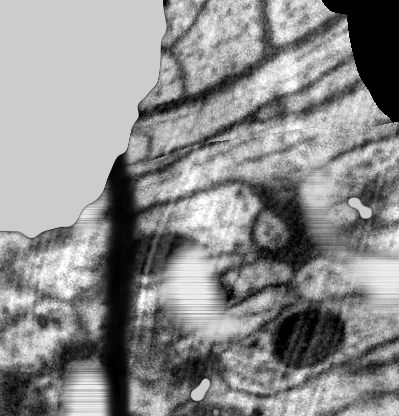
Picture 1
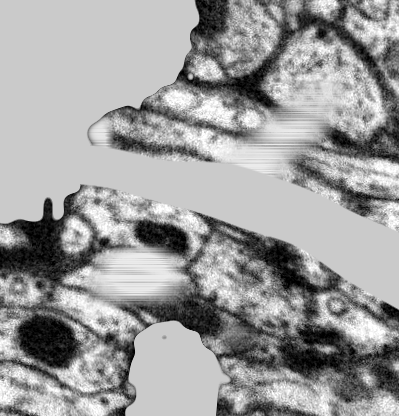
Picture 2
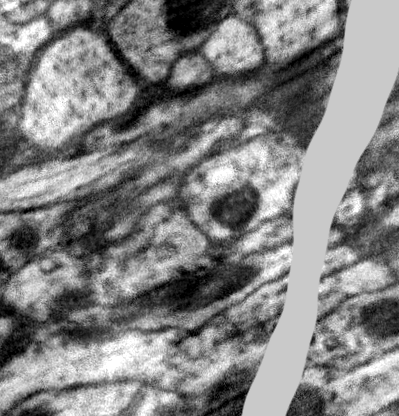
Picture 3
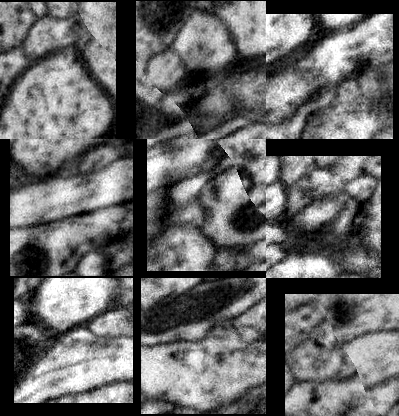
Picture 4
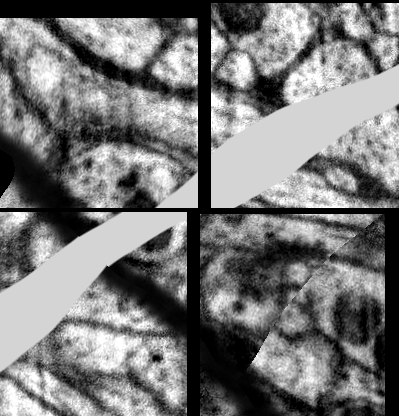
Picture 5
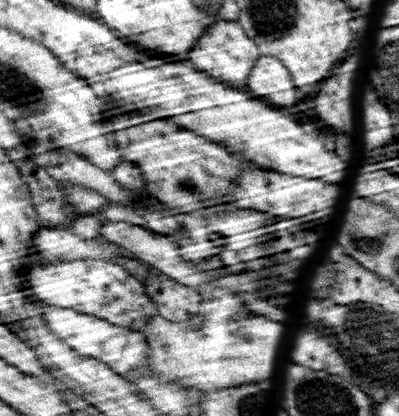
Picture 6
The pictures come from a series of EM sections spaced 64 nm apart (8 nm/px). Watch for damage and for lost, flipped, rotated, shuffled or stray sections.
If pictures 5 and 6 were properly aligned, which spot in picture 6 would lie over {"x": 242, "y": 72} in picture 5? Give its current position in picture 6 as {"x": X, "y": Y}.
{"x": 275, "y": 79}

